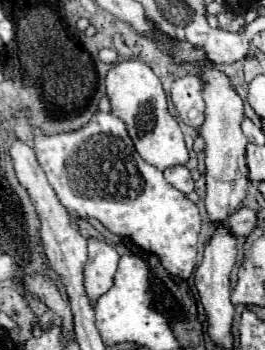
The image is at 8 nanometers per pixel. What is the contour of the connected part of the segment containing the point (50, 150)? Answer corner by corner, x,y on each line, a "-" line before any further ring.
97,112
97,114
93,116
91,124
87,124
87,128
81,128
79,132
69,132
69,134
59,134
59,136
43,136
43,134
37,132
37,134
35,134
35,154
37,154
37,160
39,160
41,168
43,168
45,174
47,174
47,180
49,180
51,186
53,186
57,198
63,202
63,206
67,208
67,212
69,212
71,216
93,218
93,212
95,212
95,218
97,218
99,222
103,222
103,226
105,226
109,232
113,232
113,234
117,234
117,236
123,236
123,238
131,238
131,240
133,240
137,246
141,246
143,250
153,252
153,254
163,262
163,266
165,266
165,270
167,270
169,274
173,274
173,276
177,276
177,278
183,278
183,280
187,280
187,278
191,276
191,272
193,272
193,268
195,268
197,240
199,240
199,232
201,232
201,214
199,214
199,208
197,208
197,204
191,202
183,192
179,192
175,186
171,186
171,184
163,178
163,172
161,172
161,170
157,170
155,166
147,164
147,162
137,154
135,144
133,144
133,140
131,140
129,132
127,132
127,124
125,124
123,120
119,120
117,116
113,116
113,114
109,114
109,112

